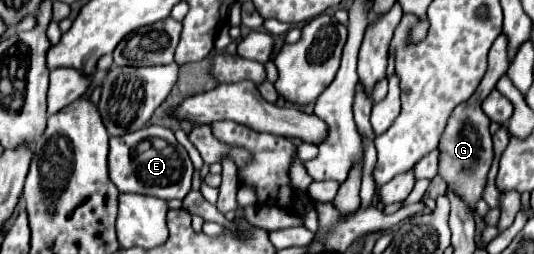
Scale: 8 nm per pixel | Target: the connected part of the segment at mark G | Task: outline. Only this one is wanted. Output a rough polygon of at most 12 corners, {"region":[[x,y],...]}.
{"region":[[496,38],[488,72],[456,106],[440,136],[438,176],[472,214],[492,164],[482,100],[506,74],[508,38]]}

